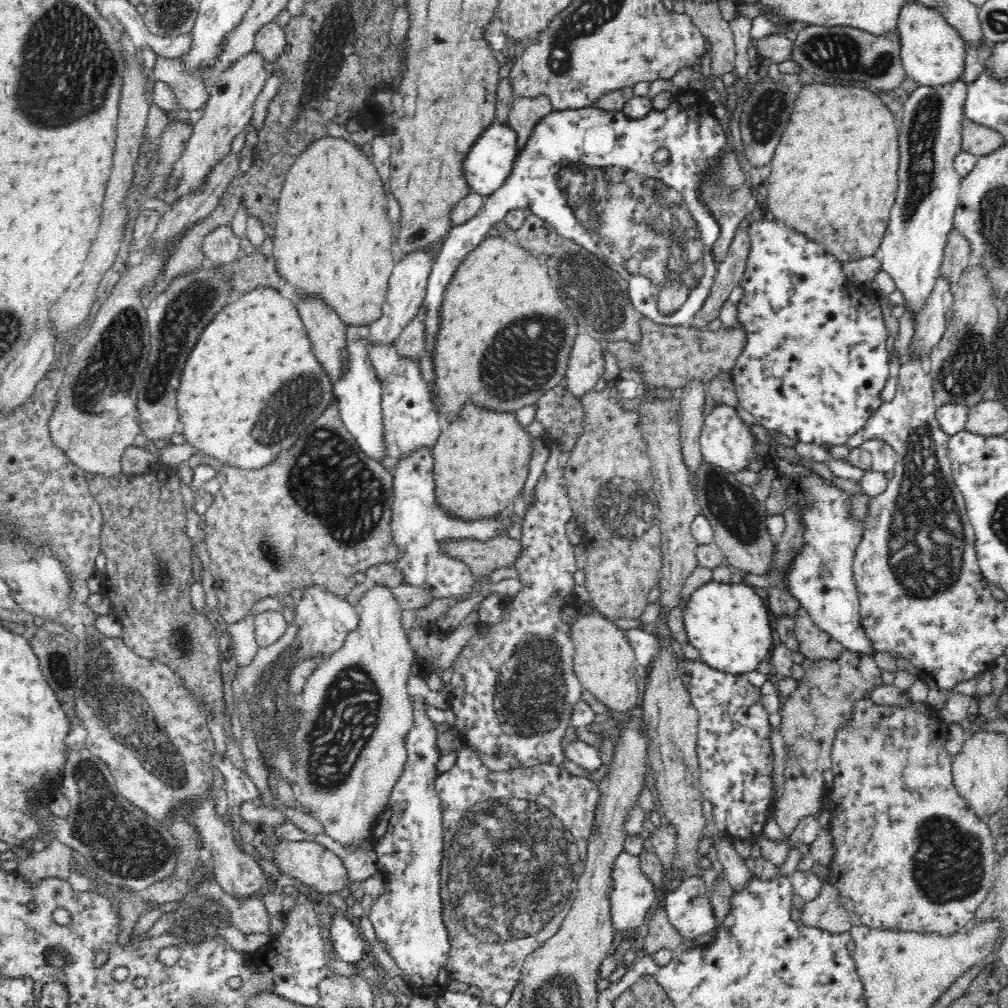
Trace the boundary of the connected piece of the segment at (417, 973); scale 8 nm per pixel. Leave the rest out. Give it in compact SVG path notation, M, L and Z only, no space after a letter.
M422 697L413 700L413 725L404 740L407 750L404 768L392 788L386 810L373 828L370 841L385 889L372 904L368 918L378 942L410 978L414 993L434 996L445 990L450 980L447 962L451 944L441 897L444 830L435 788L436 761L440 757L435 745L438 730L426 718L424 702Z

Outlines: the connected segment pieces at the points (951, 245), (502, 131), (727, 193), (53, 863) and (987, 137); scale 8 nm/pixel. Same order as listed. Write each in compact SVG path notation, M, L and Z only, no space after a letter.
M954 226L948 233L947 245L940 268L940 274L946 275L951 285L956 284L960 273L971 263L971 253L970 239Z
M494 122L488 124L461 160L461 170L469 191L487 197L498 190L514 169L517 154L517 134L512 127Z
M732 146L724 147L699 174L699 181L697 182L700 189L697 196L719 226L719 237L714 241L711 250L713 259L717 263L726 254L729 244L732 242L732 237L743 218L752 214L754 208L760 208L756 204L756 198L752 195L753 189L750 189L746 184L748 175L744 175L745 173L742 172L740 167L742 159L740 150L736 150Z
M53 840L43 851L28 853L26 860L12 868L27 882L27 886L34 886L40 880L50 877L68 880L72 872L71 852L69 847Z
M964 116L961 120L961 149L976 156L992 152L1004 142L1003 136L993 128L978 124Z

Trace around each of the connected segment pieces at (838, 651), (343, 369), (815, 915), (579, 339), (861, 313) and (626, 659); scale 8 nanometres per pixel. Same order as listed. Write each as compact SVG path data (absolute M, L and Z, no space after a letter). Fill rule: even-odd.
M800 607L793 618L794 634L798 639L799 651L805 658L814 661L818 659L834 660L844 652L843 646L816 625L804 607Z
M297 297L298 312L300 312L300 319L304 322L304 328L308 332L310 344L312 344L312 354L316 356L316 360L320 362L323 371L328 376L329 384L334 387L334 384L340 380L340 376L344 376L348 372L348 361L351 360L351 353L346 343L347 328L340 321L338 315L334 310L326 307L320 299L300 299ZM312 302L312 304L310 304Z
M829 882L824 883L819 895L814 900L806 902L802 909L801 919L804 924L832 933L846 932L852 926L851 917L840 901L840 891Z
M578 332L568 354L568 370L565 372L568 389L580 398L588 389L602 383L604 371L605 360L600 341Z
M757 217L750 223L750 248L740 286L744 289L744 296L737 305L739 321L747 328L748 342L744 353L730 371L738 395L739 406L752 414L757 424L768 430L776 430L790 439L814 444L830 444L830 446L842 445L848 441L860 428L866 424L865 420L882 404L880 396L889 373L889 355L886 351L886 335L888 330L882 317L882 310L878 305L878 297L862 298L862 300L850 300L858 294L858 286L854 286L842 271L842 263L836 260L828 251L813 240L803 238L801 234L789 230L785 224L778 221L770 221Z
M583 605L572 624L572 642L575 646L573 669L582 686L592 692L594 698L609 710L624 712L637 706L638 691L635 654L625 639L624 631L605 615Z

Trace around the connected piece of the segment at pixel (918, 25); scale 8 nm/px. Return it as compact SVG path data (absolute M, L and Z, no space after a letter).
M904 4L898 18L901 40L901 61L906 76L916 81L920 87L942 87L961 80L966 66L966 42L960 33L936 8L926 8L921 4Z

